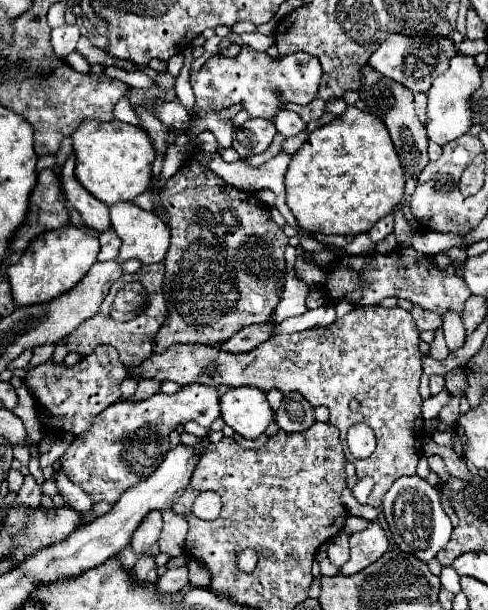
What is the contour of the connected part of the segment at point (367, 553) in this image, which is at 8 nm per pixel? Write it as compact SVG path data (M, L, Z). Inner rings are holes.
M370 521L366 529L356 531L350 535L350 559L346 565L342 565L342 575L354 575L362 571L364 567L378 561L384 551L388 549L390 541L386 531L378 521Z

